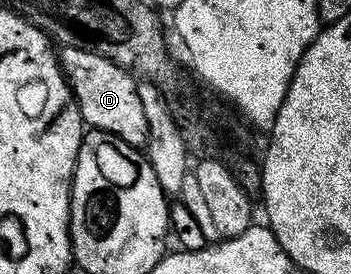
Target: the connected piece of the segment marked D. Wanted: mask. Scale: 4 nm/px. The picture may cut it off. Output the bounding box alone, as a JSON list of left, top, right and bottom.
[58,46,148,146]

